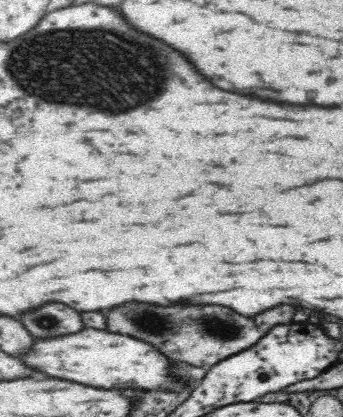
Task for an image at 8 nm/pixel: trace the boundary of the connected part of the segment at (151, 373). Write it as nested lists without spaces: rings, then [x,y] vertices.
[[[84,328],[78,334],[56,336],[56,338],[38,338],[30,352],[20,354],[20,360],[36,372],[44,372],[54,378],[72,380],[88,384],[94,388],[146,388],[146,390],[164,390],[178,388],[178,382],[168,378],[168,362],[146,342],[140,342],[130,336],[110,334],[106,330]]]

